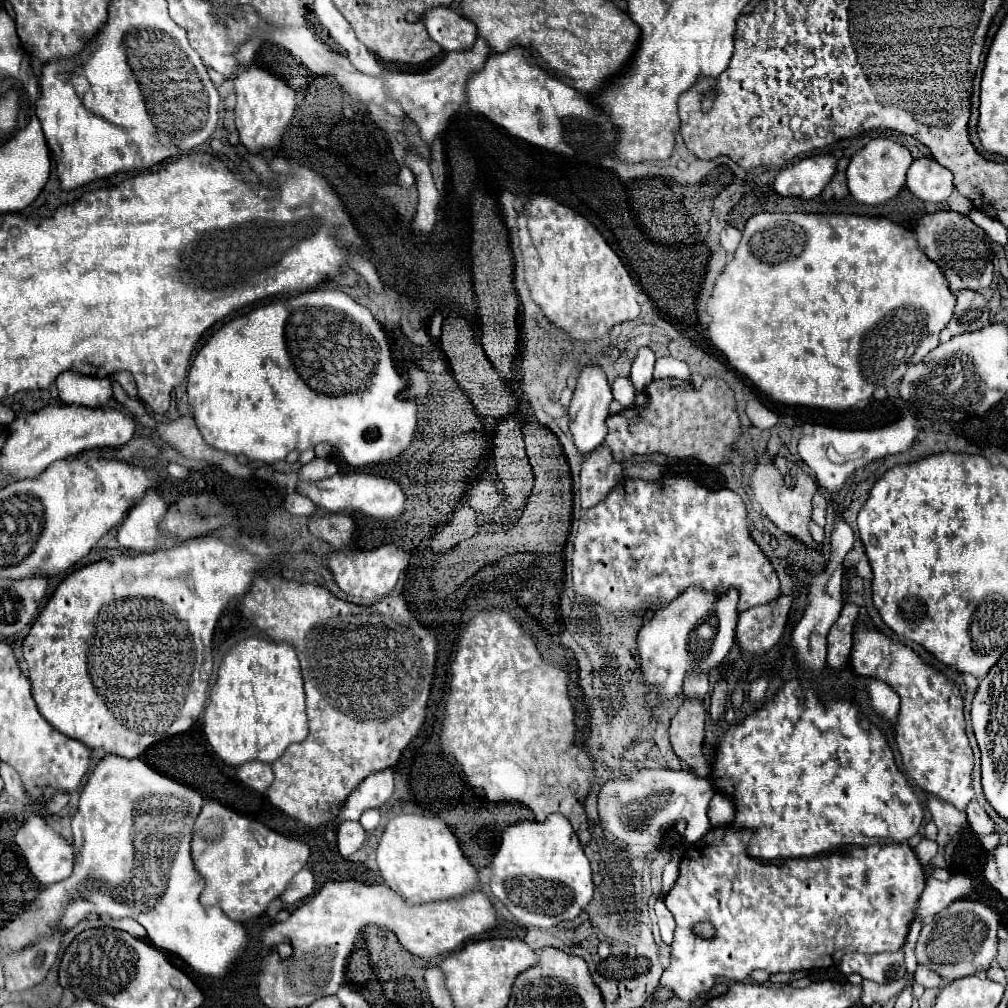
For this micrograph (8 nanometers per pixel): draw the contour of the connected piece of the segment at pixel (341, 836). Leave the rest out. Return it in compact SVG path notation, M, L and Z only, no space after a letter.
M359 822L339 824L337 848L339 848L339 854L343 858L349 858L353 852L357 852L363 842L365 842L365 830L363 830L363 826Z

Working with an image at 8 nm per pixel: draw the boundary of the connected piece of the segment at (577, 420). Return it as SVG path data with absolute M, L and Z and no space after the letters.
M585 364L577 378L575 394L573 394L573 400L569 406L569 430L571 430L575 446L579 448L581 454L589 454L597 446L603 444L605 434L607 434L605 418L607 418L607 408L609 408L611 400L613 400L613 394L611 394L611 386L607 382L605 370L597 364Z

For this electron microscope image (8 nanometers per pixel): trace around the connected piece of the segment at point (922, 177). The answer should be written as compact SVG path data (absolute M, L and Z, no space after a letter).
M933 158L913 160L905 186L925 202L943 202L953 192L953 174Z

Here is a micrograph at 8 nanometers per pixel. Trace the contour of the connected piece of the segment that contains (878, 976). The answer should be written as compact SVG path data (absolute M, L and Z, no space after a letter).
M883 952L883 954L845 954L839 970L849 976L853 972L861 974L867 980L875 980L879 984L887 984L891 980L899 980L905 974L903 952Z

